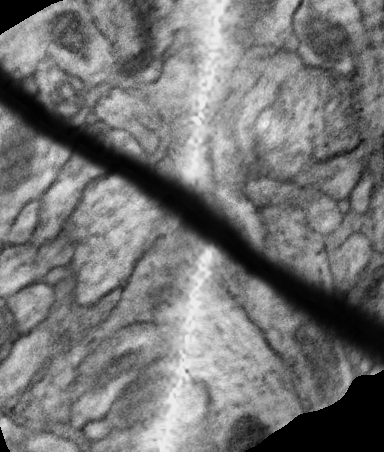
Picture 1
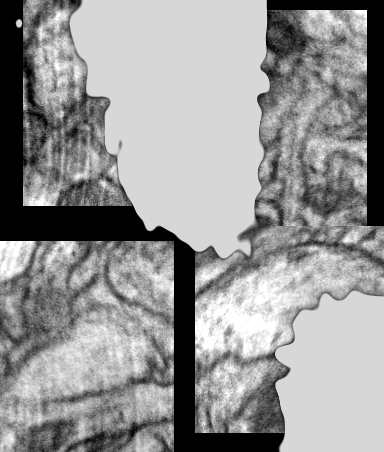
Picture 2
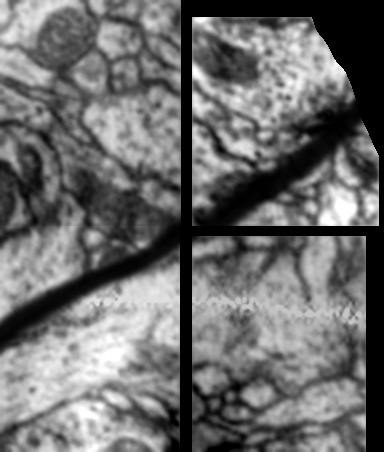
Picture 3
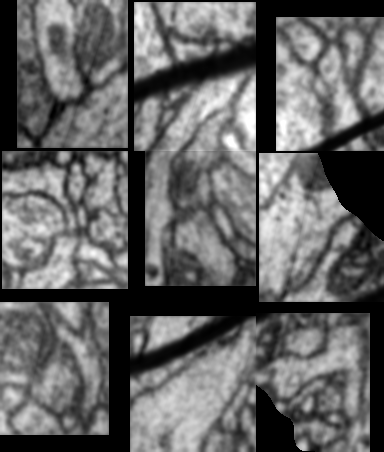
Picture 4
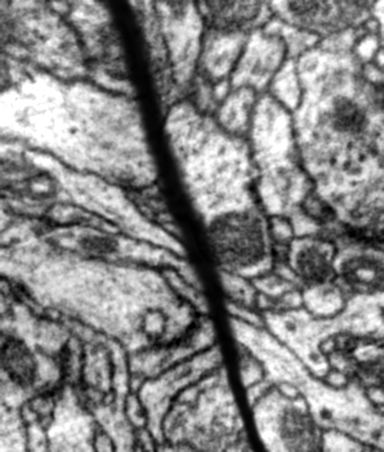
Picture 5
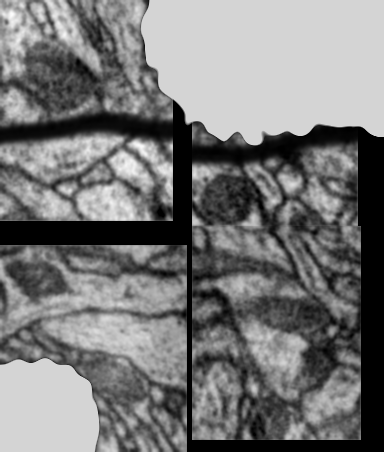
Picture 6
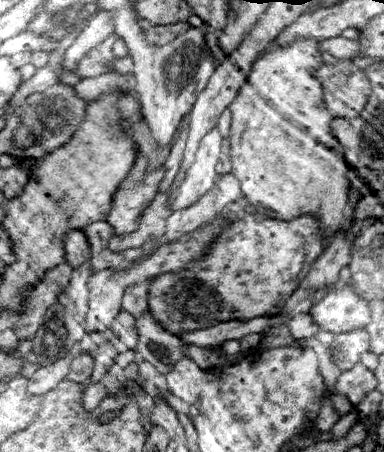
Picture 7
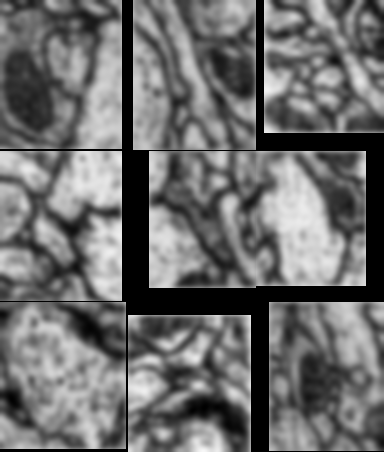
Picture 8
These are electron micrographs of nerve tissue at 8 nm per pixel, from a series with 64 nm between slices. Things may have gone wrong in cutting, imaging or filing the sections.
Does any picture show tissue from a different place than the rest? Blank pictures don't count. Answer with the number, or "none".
none

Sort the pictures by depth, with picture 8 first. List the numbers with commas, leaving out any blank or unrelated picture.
8, 7, 6, 2, 4, 5, 1, 3

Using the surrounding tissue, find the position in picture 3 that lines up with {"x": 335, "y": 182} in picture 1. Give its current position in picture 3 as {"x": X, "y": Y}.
{"x": 250, "y": 384}

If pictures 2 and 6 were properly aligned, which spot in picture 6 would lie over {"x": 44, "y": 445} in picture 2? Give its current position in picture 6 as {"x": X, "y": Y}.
{"x": 48, "y": 277}

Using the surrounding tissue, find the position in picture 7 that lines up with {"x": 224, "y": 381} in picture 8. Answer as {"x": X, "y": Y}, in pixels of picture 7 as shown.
{"x": 121, "y": 349}

